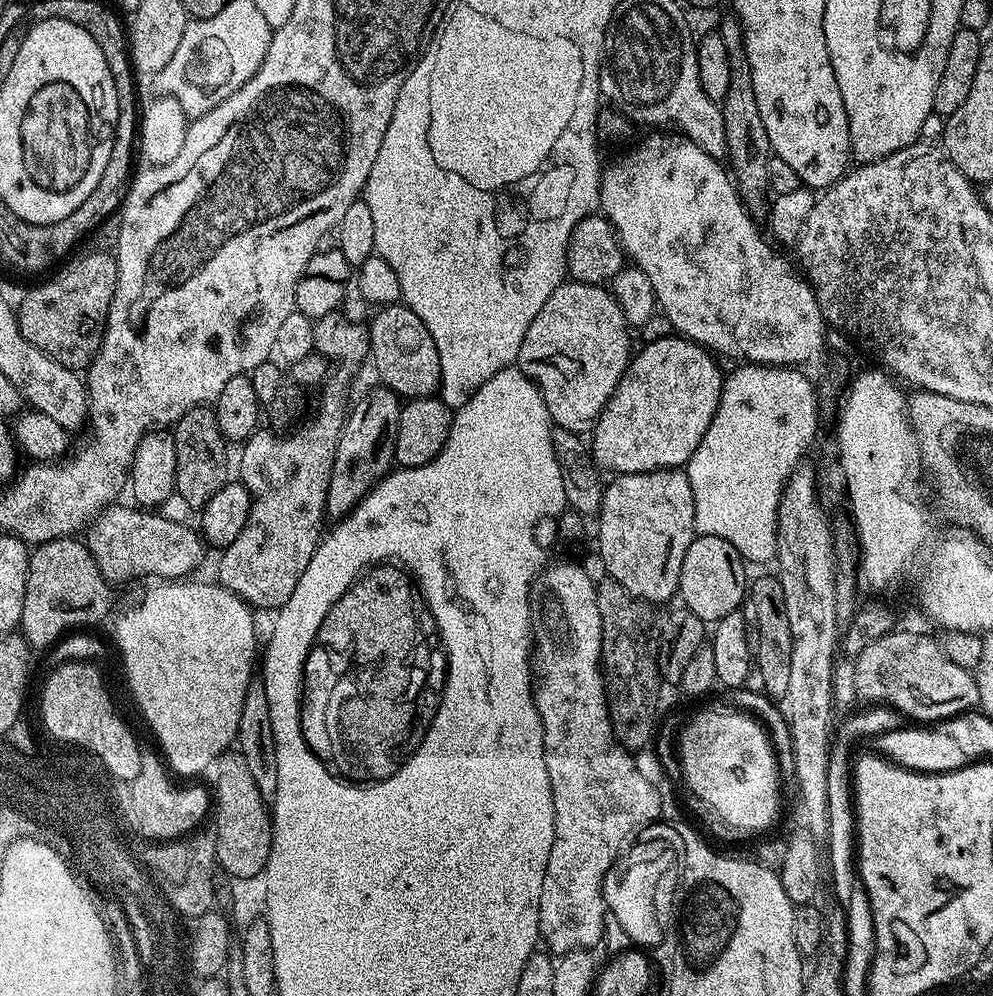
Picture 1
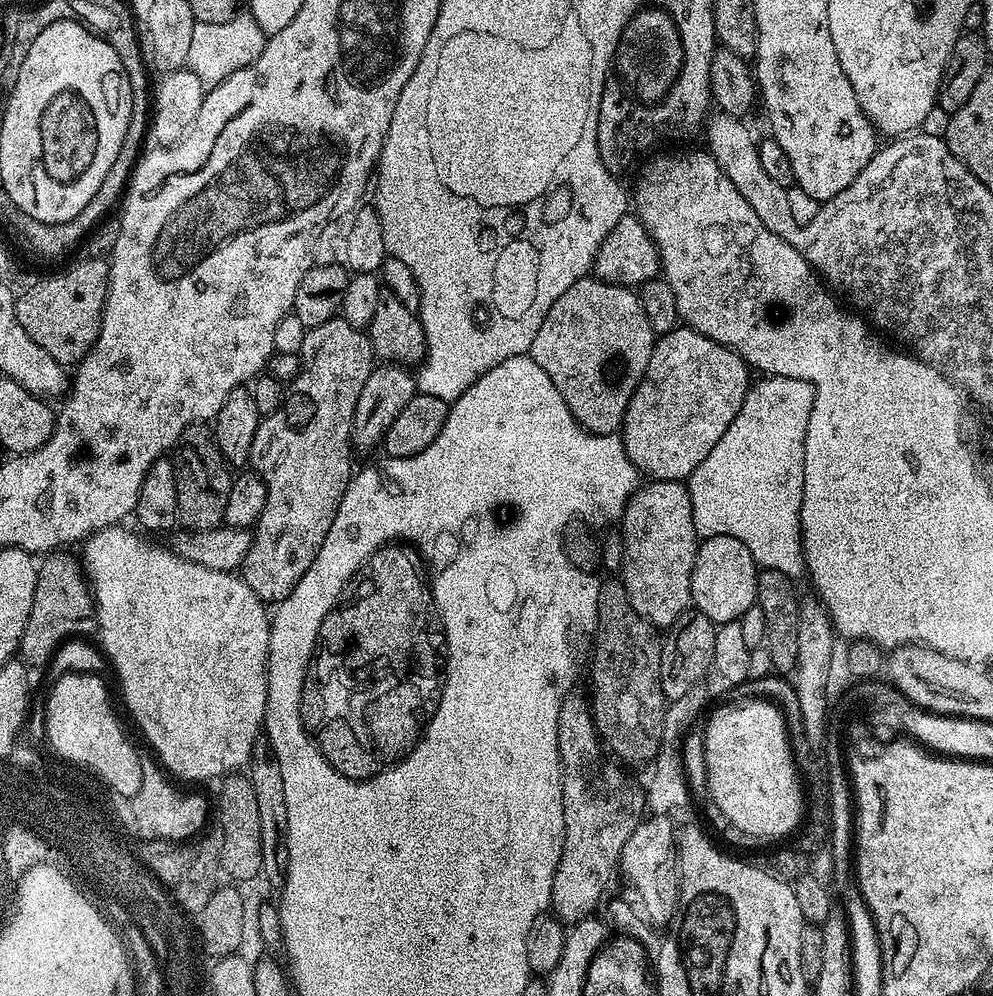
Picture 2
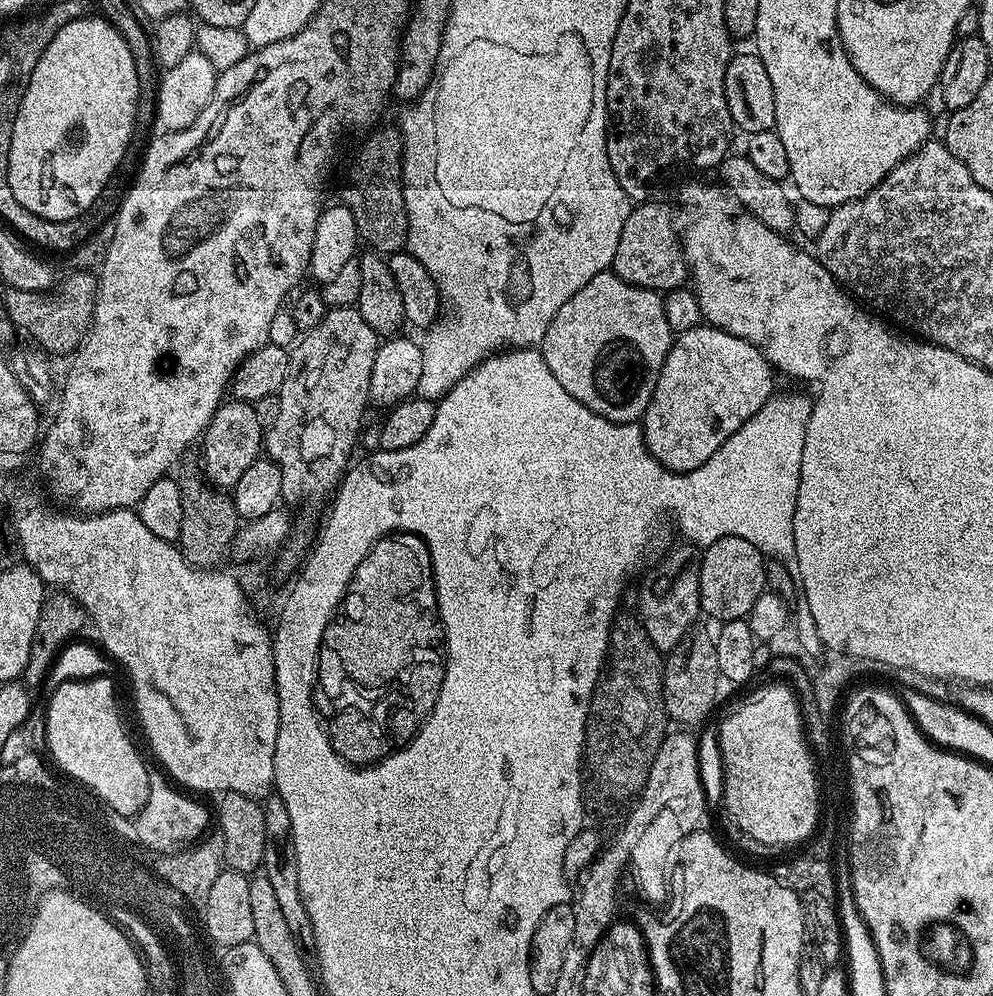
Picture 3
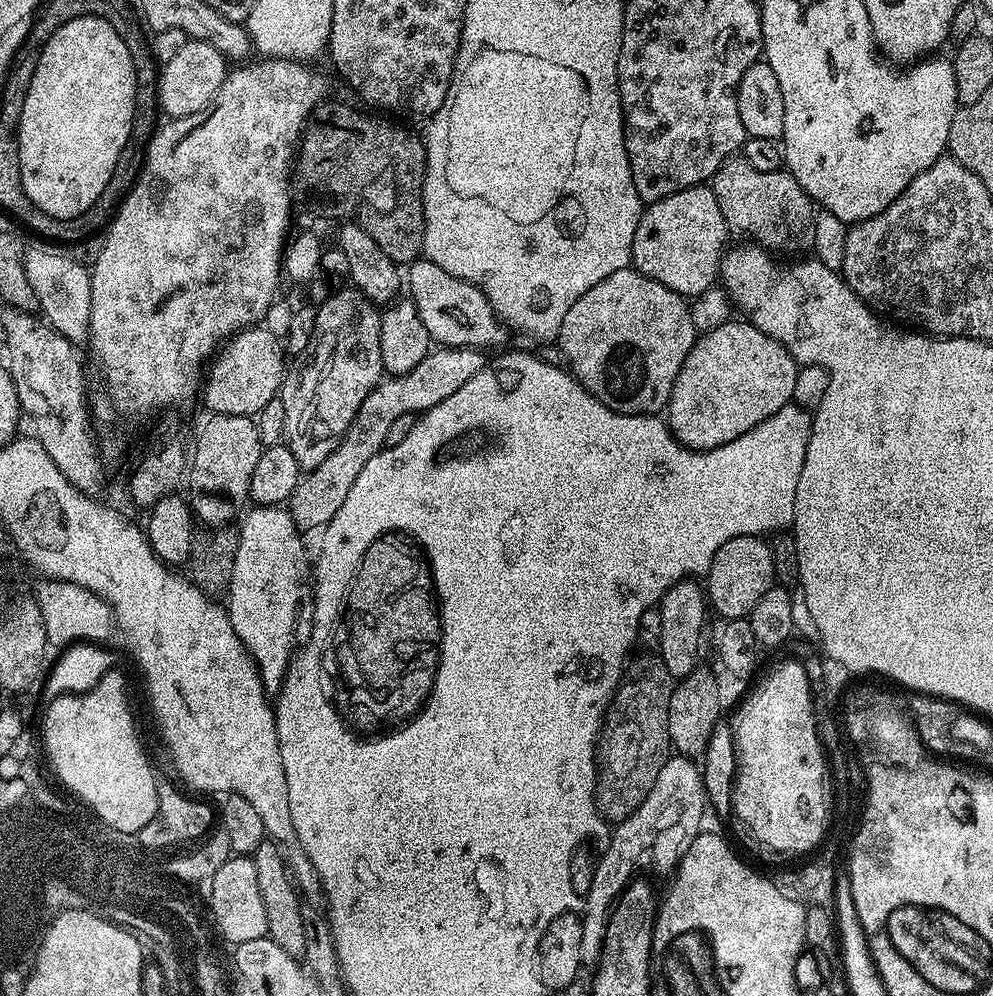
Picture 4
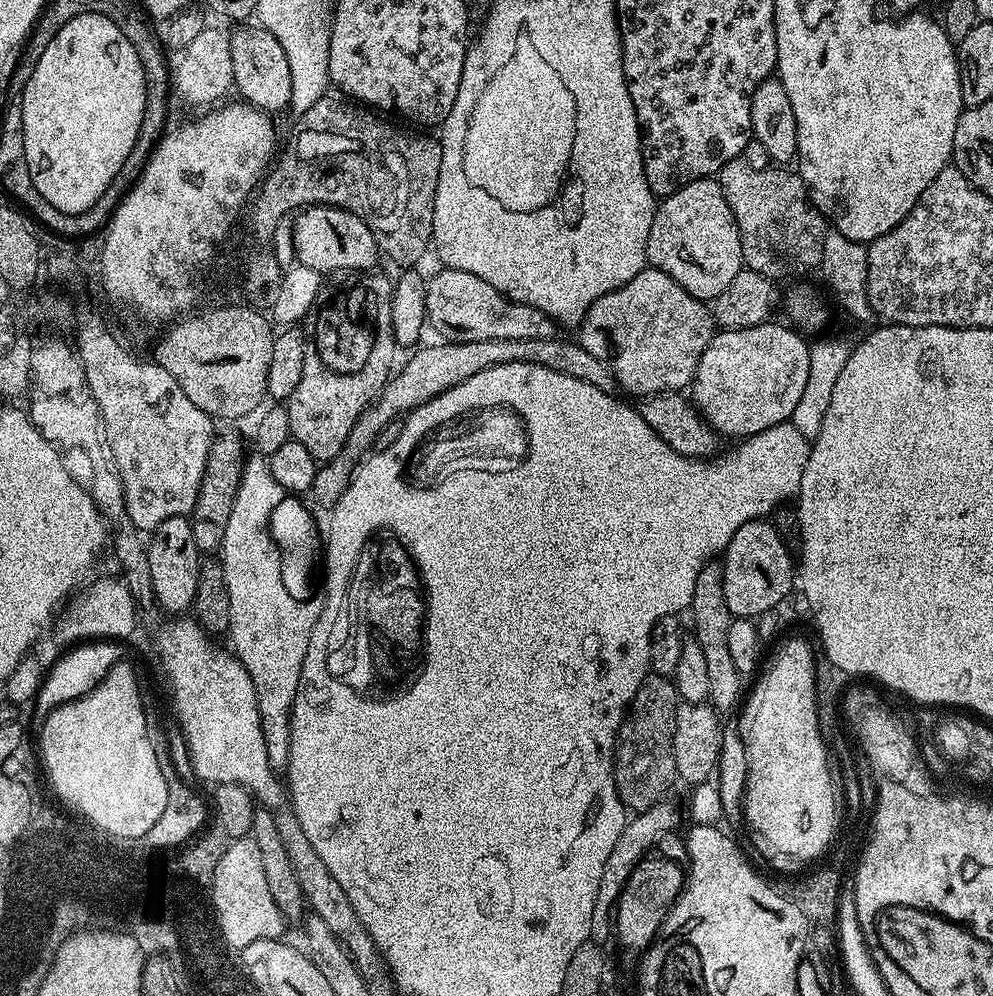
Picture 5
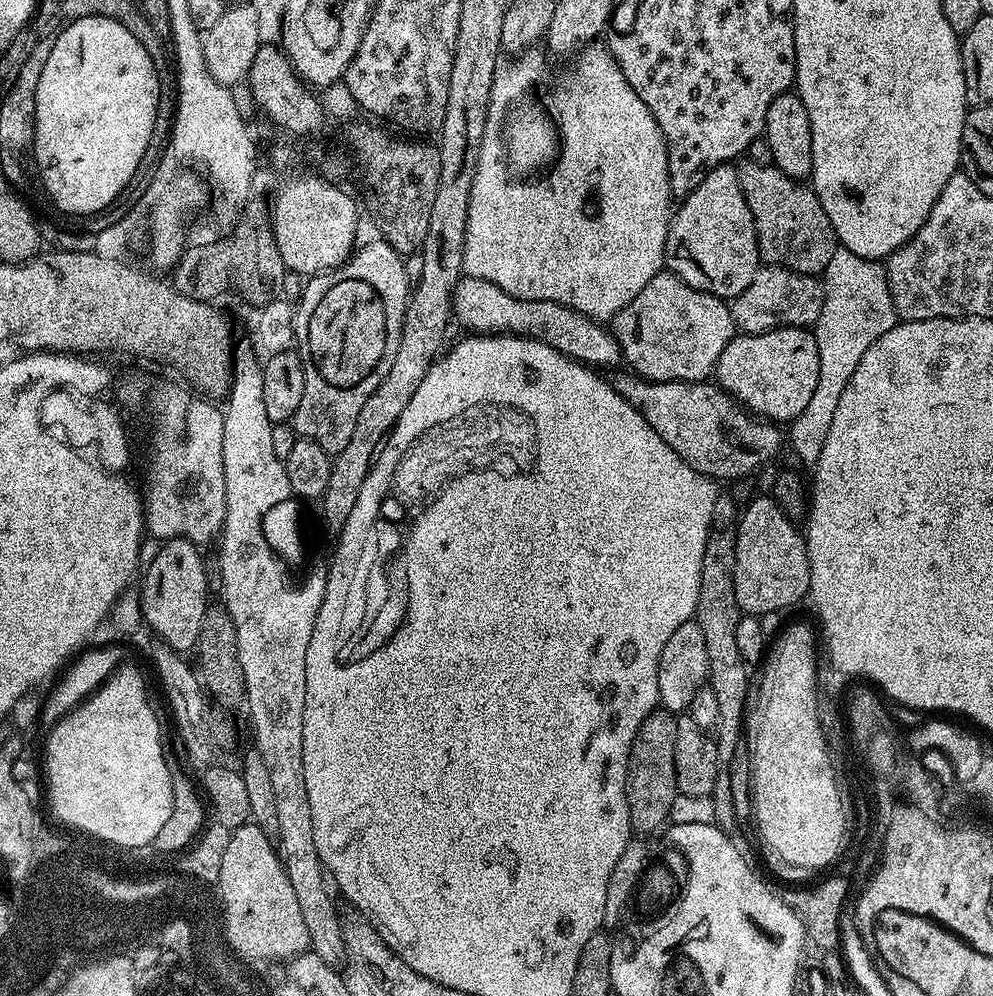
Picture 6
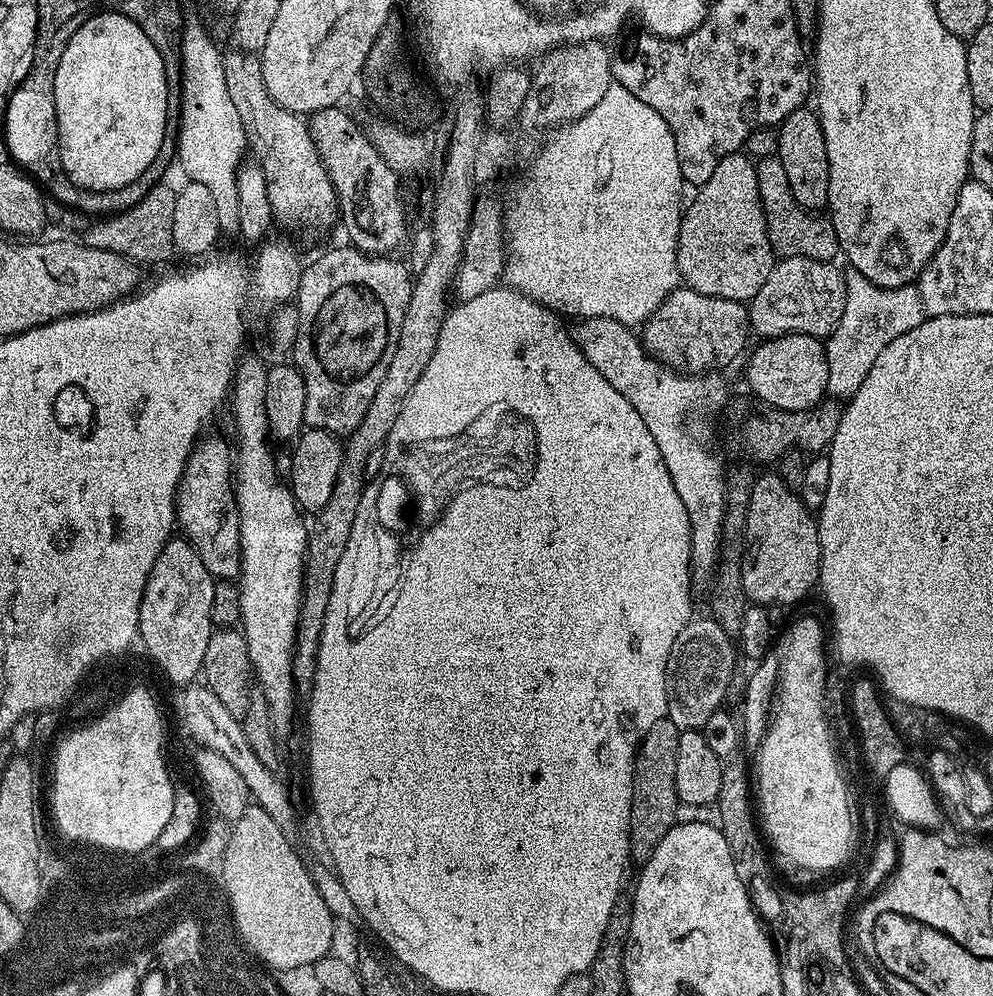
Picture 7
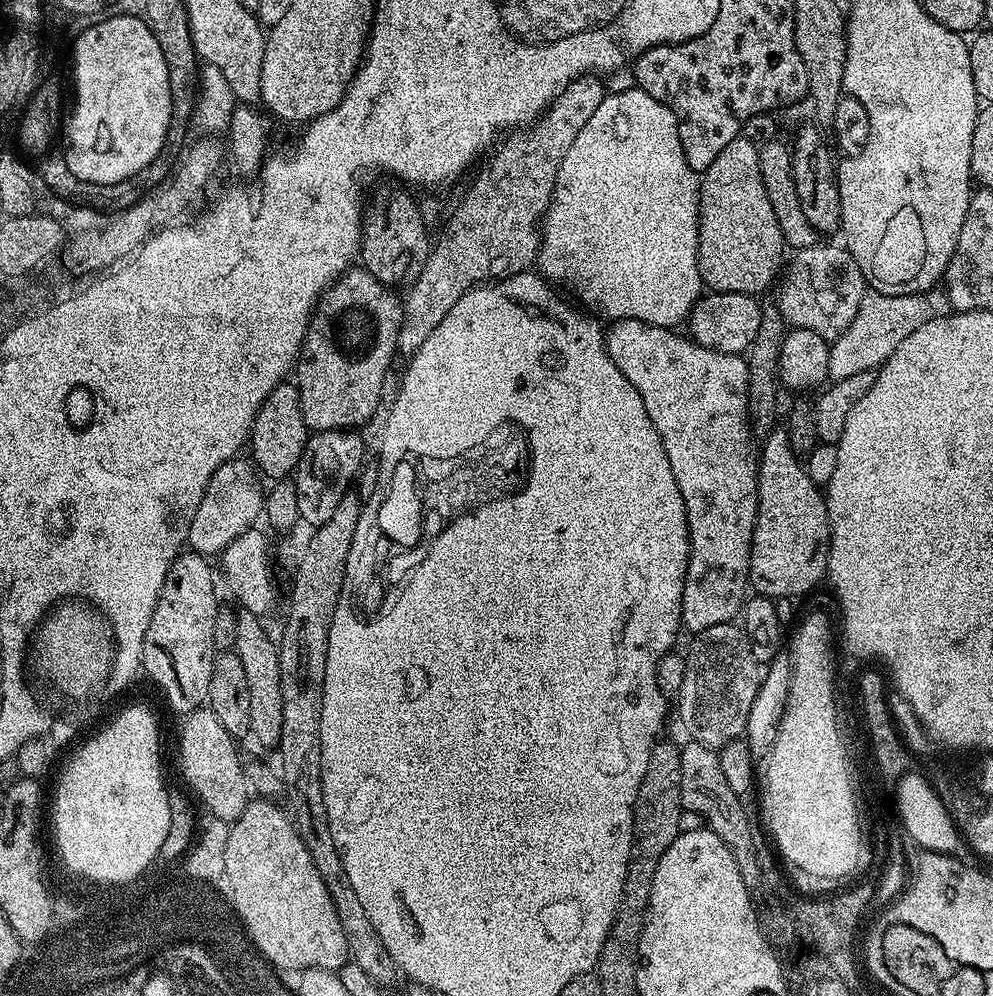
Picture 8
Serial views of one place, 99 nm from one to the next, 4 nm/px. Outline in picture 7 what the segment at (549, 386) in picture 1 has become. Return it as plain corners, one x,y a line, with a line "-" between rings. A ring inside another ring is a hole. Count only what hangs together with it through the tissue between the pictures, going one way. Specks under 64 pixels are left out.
687,286
678,287
670,293
662,306
658,306
658,310
654,310
652,317
642,325
644,347
664,364
689,374
704,374
715,369
712,368
715,364
734,359
740,351
743,353
749,347
748,336
750,337
748,309
741,301
707,296

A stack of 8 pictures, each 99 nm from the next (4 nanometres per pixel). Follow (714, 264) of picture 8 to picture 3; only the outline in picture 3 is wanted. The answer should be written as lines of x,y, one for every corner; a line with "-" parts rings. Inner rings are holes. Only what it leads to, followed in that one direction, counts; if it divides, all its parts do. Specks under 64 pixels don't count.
640,202
632,209
632,213
626,218
626,226
622,226
622,239
618,241
618,254
614,254
614,262
611,271
616,273
628,284
639,288
649,288
661,294
673,292
676,288
685,287
690,276
688,263
684,261
684,249
678,228
672,225
672,212
664,204
652,204
653,202

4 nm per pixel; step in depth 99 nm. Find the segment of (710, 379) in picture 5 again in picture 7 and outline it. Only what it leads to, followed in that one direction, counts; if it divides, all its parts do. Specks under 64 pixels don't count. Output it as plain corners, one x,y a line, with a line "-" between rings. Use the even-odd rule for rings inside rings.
792,333
784,336
773,336
759,341
756,349
753,347
748,356
748,384
756,391
760,400
772,408
782,408
791,412
802,412
817,406
825,397
829,382
829,362
825,343
819,338
810,335

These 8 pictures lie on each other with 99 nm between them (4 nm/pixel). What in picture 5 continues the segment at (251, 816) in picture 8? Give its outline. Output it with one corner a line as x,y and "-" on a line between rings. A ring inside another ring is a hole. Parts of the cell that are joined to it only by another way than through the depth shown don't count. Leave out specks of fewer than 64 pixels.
236,838
236,847
230,858
221,861
216,872
217,907
220,909
219,939
225,940
235,950
250,946
259,940
279,940
285,934
286,921
266,882
265,867
262,866
261,851
251,838

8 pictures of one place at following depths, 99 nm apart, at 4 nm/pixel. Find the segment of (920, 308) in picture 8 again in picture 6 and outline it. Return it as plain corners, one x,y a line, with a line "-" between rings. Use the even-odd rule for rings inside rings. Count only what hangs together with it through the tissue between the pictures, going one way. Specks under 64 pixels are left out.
837,246
834,250
834,258
826,262
822,283
824,305
814,325
818,360
821,362
818,384
810,397
810,402
796,419
791,421
792,430
786,434
787,443
788,440
792,443
793,454
808,466
815,466
822,454
822,446
826,446
826,434
830,434
830,422
834,422
834,410
838,410
838,398
842,398
842,390
846,390
846,382
850,382
850,374
854,374
858,362
862,362
862,354
866,354
866,350
870,350
870,346
874,346
874,342
878,342
878,338
882,338
882,334
886,334
898,322
896,307
888,285
888,274
881,261
858,258
858,254

